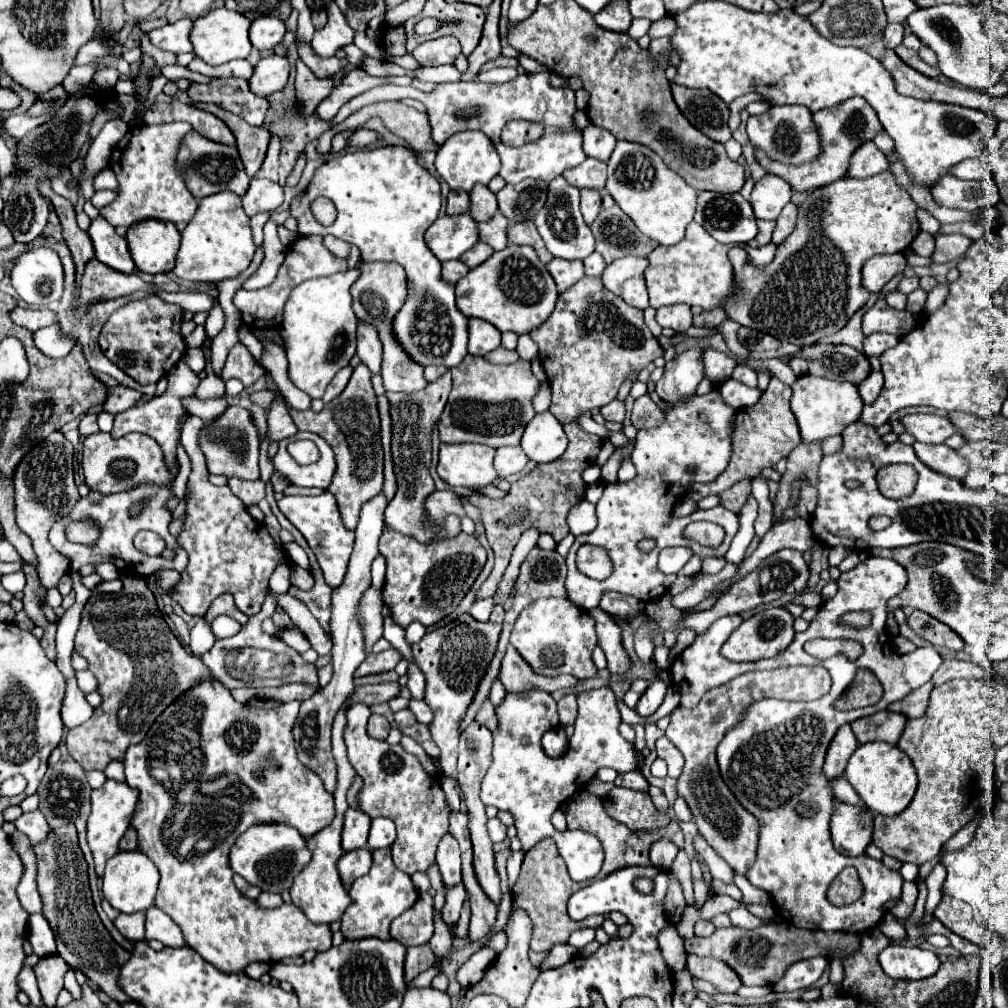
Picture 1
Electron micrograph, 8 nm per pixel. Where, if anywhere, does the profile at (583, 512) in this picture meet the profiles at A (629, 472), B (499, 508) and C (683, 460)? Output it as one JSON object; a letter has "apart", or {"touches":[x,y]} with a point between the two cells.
{"A":"apart","B":{"touches":[568,513]},"C":{"touches":[594,527]}}

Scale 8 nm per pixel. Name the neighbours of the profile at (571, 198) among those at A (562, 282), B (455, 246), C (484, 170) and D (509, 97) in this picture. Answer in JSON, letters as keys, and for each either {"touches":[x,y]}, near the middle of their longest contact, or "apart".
{"A":{"touches":[567,259]},"B":"apart","C":"apart","D":{"touches":[554,178]}}

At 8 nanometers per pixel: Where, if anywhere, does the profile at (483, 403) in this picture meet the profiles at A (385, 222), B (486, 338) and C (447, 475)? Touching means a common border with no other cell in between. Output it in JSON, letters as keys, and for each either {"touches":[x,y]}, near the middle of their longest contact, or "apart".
{"A":{"touches":[459,362]},"B":{"touches":[476,354]},"C":{"touches":[470,442]}}

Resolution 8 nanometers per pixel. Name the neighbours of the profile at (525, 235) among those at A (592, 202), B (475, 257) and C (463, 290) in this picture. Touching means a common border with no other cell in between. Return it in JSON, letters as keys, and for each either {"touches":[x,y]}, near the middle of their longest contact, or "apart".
{"A":"apart","B":"apart","C":{"touches":[532,248]}}

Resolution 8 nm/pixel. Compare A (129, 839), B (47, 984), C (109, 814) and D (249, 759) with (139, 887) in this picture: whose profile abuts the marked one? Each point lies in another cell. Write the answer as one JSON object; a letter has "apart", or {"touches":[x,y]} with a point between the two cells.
{"A":{"touches":[128,850]},"B":"apart","C":{"touches":[106,863]},"D":{"touches":[156,868]}}

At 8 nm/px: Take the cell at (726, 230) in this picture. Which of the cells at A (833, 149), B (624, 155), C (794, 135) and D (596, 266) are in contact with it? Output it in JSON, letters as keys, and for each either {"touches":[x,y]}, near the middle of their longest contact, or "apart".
{"A":"apart","B":{"touches":[695,206]},"C":"apart","D":"apart"}

